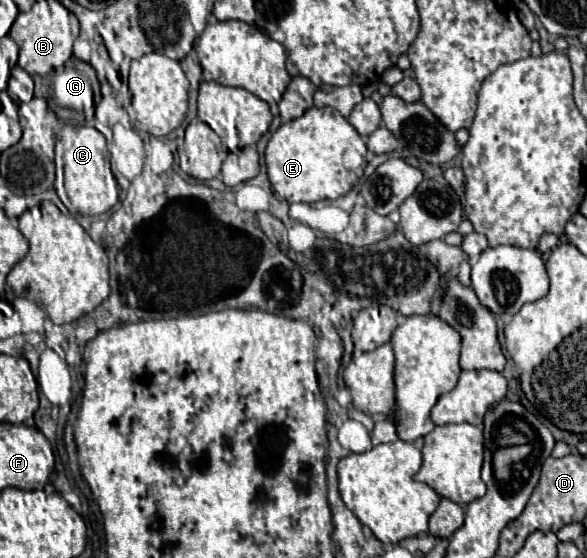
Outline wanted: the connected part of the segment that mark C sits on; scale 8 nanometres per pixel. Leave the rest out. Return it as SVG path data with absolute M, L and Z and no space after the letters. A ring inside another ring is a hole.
M75 127L69 137L55 146L55 191L67 209L81 215L101 215L119 201L119 185L109 169L105 137L95 127Z

